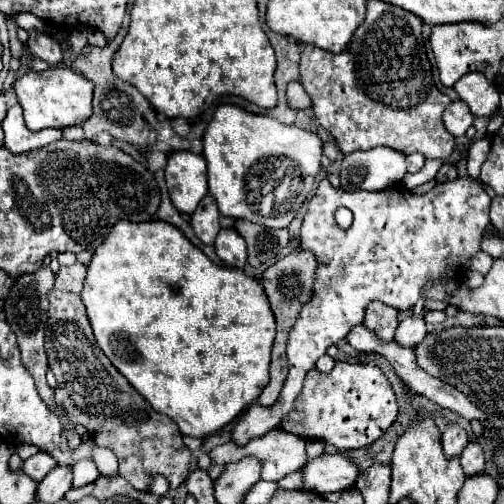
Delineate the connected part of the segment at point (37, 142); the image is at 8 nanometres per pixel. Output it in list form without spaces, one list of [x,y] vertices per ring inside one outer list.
[[[13,104],[7,110],[7,116],[3,120],[3,130],[5,130],[5,148],[11,150],[13,154],[37,150],[37,148],[43,148],[43,146],[63,138],[61,130],[53,130],[53,128],[31,132],[23,122],[23,114],[21,114],[19,104]]]

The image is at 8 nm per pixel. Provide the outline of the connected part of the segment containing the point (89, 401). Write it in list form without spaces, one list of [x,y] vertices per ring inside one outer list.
[[[79,262],[67,268],[61,266],[55,276],[53,290],[49,292],[51,308],[45,350],[49,368],[57,378],[57,404],[61,404],[73,426],[85,426],[97,446],[105,446],[115,452],[119,458],[119,474],[131,482],[135,490],[145,492],[149,476],[153,474],[163,474],[171,488],[175,488],[191,470],[191,452],[183,444],[183,436],[177,426],[169,418],[153,412],[97,346],[81,302],[85,272],[87,268]]]

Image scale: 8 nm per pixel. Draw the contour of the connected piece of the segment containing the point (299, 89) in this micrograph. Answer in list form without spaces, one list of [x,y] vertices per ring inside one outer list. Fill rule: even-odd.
[[[291,82],[287,86],[287,102],[289,102],[289,108],[293,108],[293,110],[301,110],[301,108],[311,106],[309,96],[307,96],[305,88],[299,82]]]

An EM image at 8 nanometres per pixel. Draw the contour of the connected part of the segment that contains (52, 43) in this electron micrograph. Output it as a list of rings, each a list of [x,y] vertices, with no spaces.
[[[29,30],[27,48],[29,48],[31,56],[35,56],[39,60],[45,60],[51,66],[59,66],[63,62],[63,48],[61,48],[61,44],[47,32]]]

